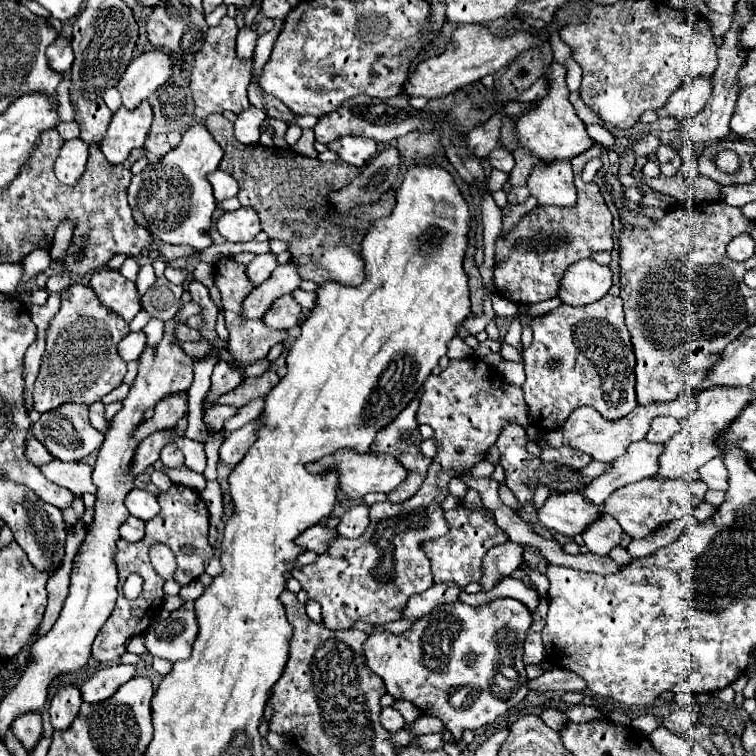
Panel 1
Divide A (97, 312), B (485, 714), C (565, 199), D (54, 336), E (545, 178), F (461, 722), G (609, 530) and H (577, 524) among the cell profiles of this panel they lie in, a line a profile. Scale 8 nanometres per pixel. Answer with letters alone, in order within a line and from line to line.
A D
B F
C E
G
H

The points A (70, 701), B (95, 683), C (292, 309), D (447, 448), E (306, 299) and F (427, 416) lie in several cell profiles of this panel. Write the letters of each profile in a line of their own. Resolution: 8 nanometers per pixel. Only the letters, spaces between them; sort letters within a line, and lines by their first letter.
A
B
C
D F
E

